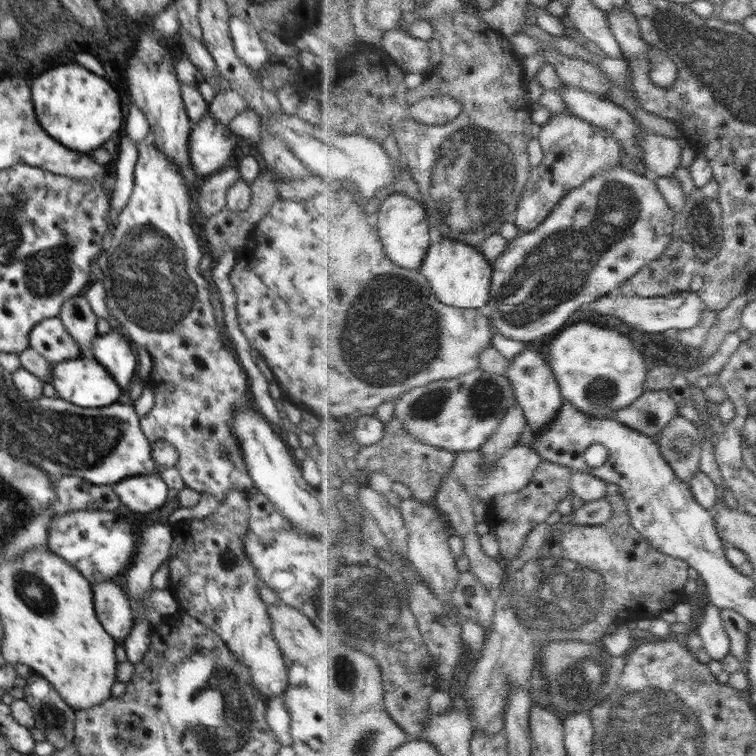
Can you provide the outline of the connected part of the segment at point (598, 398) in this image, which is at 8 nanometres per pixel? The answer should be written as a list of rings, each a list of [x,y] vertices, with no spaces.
[[[580,322],[568,328],[554,340],[549,352],[549,361],[560,381],[564,398],[592,418],[613,417],[619,410],[633,406],[647,391],[650,370],[644,354],[636,348],[632,338],[624,336],[620,330],[614,328],[602,328],[592,322]]]

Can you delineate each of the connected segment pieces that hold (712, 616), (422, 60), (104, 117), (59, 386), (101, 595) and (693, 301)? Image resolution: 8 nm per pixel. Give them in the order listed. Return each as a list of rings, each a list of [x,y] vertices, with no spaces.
[[[708,603],[698,632],[703,636],[705,648],[712,659],[721,661],[730,655],[733,642],[722,609],[717,604]]]
[[[400,26],[388,30],[382,44],[394,62],[405,72],[425,75],[432,72],[432,41],[416,38]]]
[[[68,64],[54,68],[32,82],[32,100],[40,126],[64,146],[80,152],[94,150],[110,140],[124,122],[118,92],[102,76],[82,68],[79,64]]]
[[[81,356],[79,358],[66,359],[52,366],[51,380],[52,386],[60,394],[60,398],[68,400],[72,404],[84,406],[84,408],[97,409],[98,407],[110,406],[114,404],[122,394],[121,386],[114,380],[114,377],[96,359]]]
[[[113,581],[93,586],[96,616],[112,638],[126,638],[135,620],[126,590]]]
[[[629,289],[603,296],[595,301],[594,308],[596,312],[602,312],[602,314],[616,314],[622,320],[634,324],[636,328],[654,333],[664,333],[670,329],[690,330],[690,328],[696,328],[702,322],[704,312],[710,309],[699,292],[684,291],[673,296],[646,298]]]

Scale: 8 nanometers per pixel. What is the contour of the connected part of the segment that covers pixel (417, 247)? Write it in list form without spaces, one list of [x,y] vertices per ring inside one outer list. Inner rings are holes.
[[[394,193],[378,206],[375,218],[374,224],[378,225],[390,259],[406,269],[423,269],[432,246],[430,220],[425,204],[406,194]]]

